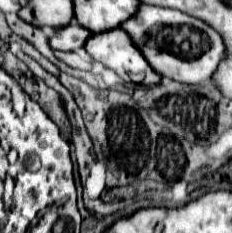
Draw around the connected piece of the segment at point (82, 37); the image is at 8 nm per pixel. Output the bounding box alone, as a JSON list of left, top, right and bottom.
[50,21,92,51]

